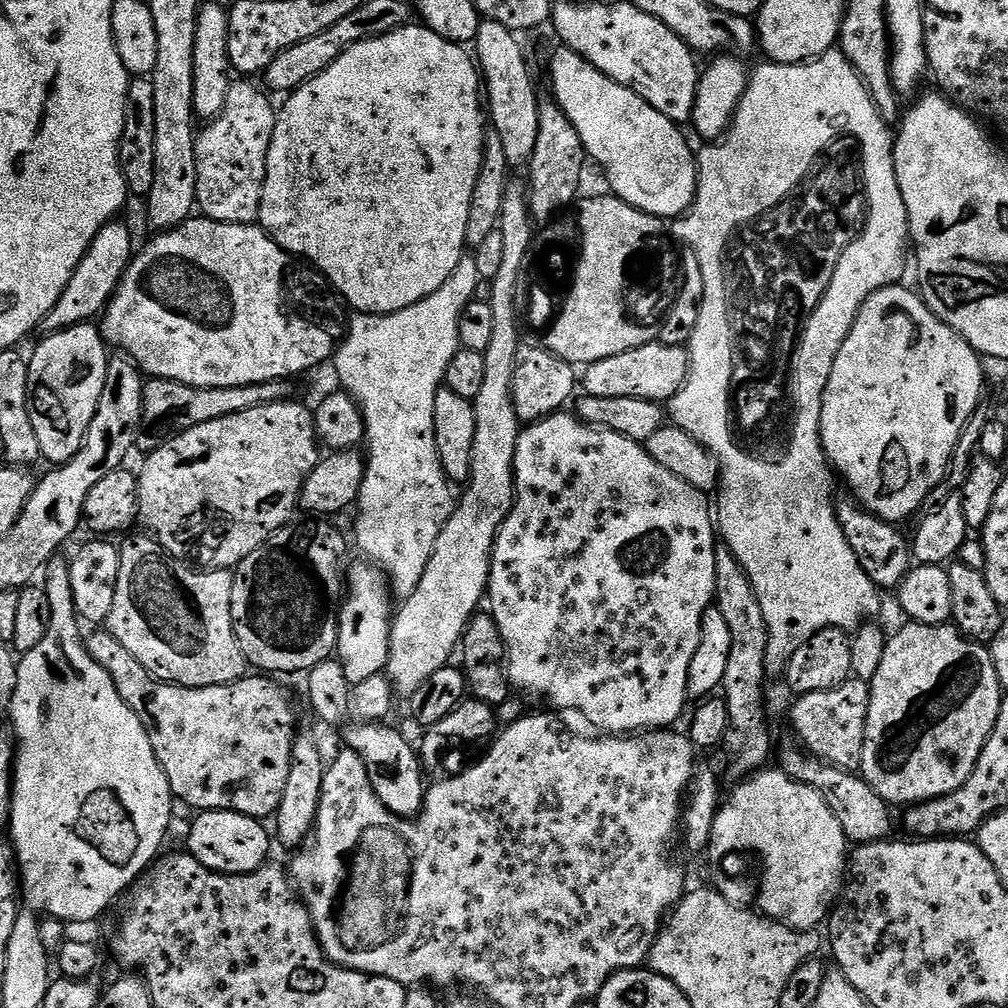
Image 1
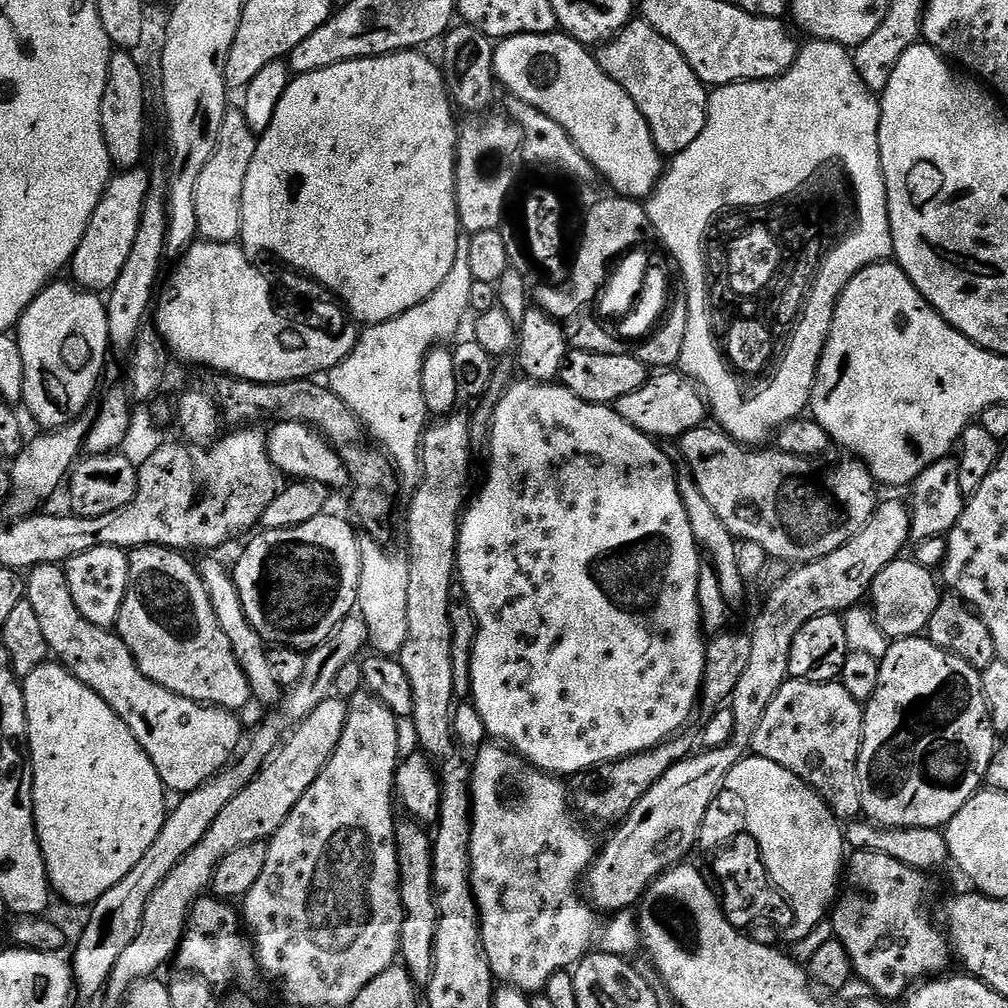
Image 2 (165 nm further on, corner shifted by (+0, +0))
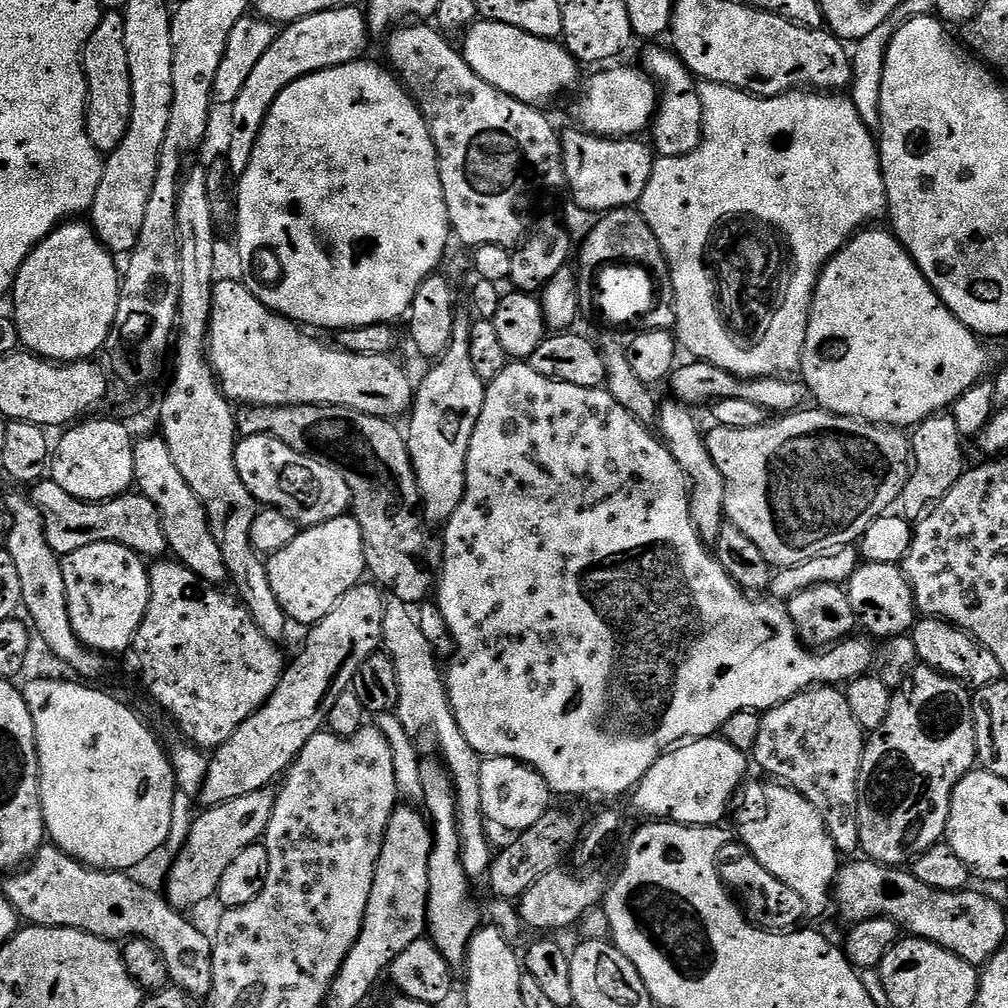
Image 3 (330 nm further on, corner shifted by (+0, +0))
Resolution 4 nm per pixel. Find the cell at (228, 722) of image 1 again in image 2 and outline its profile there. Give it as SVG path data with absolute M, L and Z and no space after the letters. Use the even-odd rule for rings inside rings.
M59 564L39 565L31 569L26 576L26 598L30 606L38 613L38 623L42 626L42 634L46 637L48 651L68 671L74 673L81 682L94 694L98 694L126 722L126 726L138 738L142 750L154 762L154 770L158 770L160 780L169 793L187 794L200 788L210 778L214 778L229 763L228 755L232 748L239 749L240 720L235 711L218 708L211 704L199 704L190 698L182 698L162 686L158 686L136 665L130 650L115 631L100 628L90 622L74 606L74 598L70 594L68 579L64 568Z

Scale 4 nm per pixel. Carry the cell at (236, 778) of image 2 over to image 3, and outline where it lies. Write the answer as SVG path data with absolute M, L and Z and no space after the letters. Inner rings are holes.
M375 583L356 584L346 590L334 610L330 610L330 614L326 614L326 618L319 620L311 629L312 637L308 645L301 650L300 657L293 664L291 661L285 667L274 694L270 694L268 701L253 716L246 718L246 722L242 722L234 734L230 734L225 744L211 753L205 782L198 795L199 803L201 801L204 808L213 808L222 802L230 802L230 798L242 798L242 794L254 794L254 790L275 785L295 764L296 755L303 750L306 742L310 742L310 738L314 738L314 734L327 725L330 710L334 710L334 702L338 702L338 694L353 687L356 671L362 662L366 662L366 658L370 658L381 647L385 597Z

